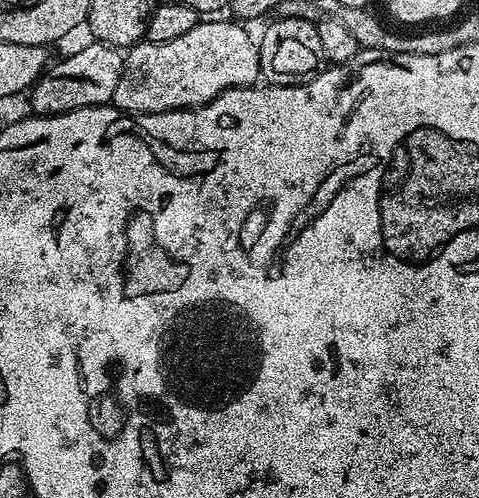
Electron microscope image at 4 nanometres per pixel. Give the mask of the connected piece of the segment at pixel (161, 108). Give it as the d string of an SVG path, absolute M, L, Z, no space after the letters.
M221 18L206 19L209 20L206 24L205 21L198 22L195 30L174 38L169 43L157 44L144 40L128 49L123 58L124 66L115 88L112 105L132 116L171 112L176 108L201 108L229 88L256 85L261 74L257 53L258 41L245 29L248 27L244 23L234 22L232 19L229 19L230 21L217 19Z

